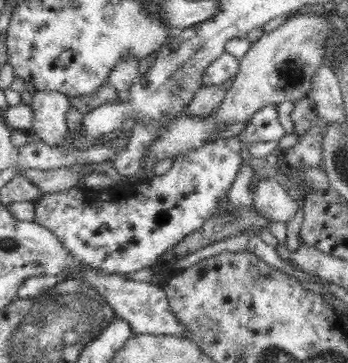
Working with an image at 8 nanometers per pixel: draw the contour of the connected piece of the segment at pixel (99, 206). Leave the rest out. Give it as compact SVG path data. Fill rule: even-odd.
M268 104L257 110L246 126L247 130L239 136L211 141L199 150L173 160L173 167L163 176L150 174L143 182L129 182L118 187L113 185L101 192L95 189L70 188L69 191L58 194L43 195L35 202L34 221L48 228L75 260L81 260L81 263L95 270L125 276L149 268L166 250L173 249L185 236L199 230L207 218L219 212L220 199L230 190L240 170L241 152L246 145L250 148L259 142L279 141L286 134L277 119L276 104Z

